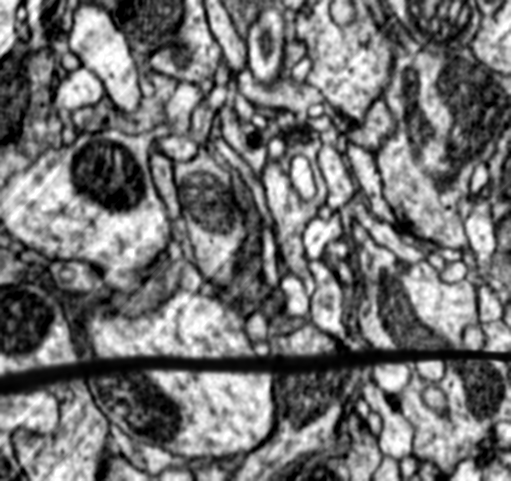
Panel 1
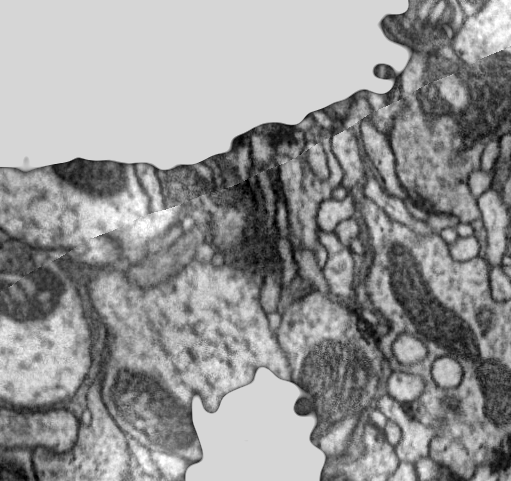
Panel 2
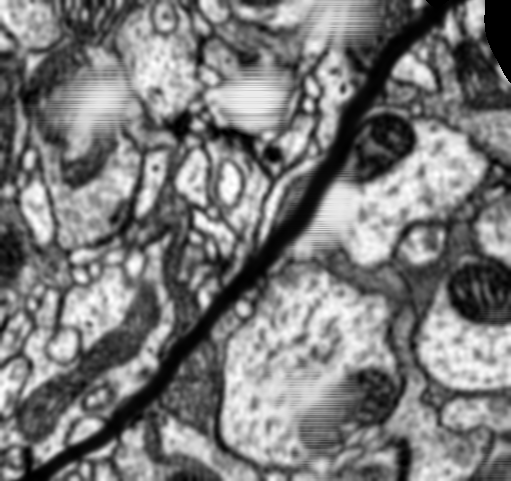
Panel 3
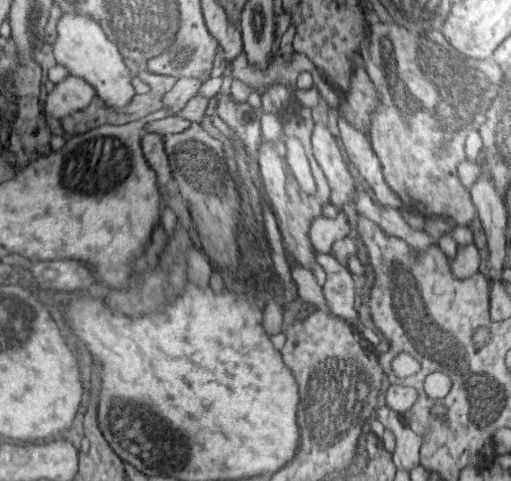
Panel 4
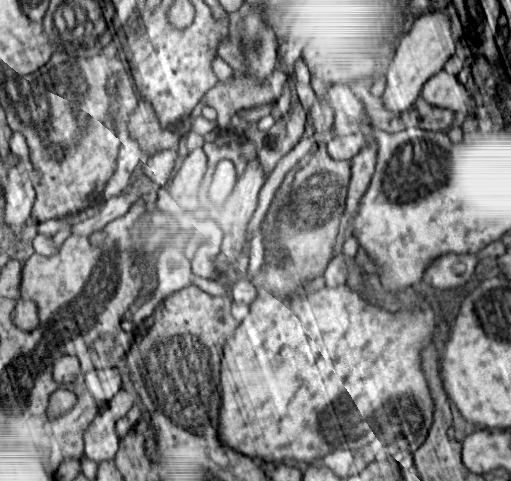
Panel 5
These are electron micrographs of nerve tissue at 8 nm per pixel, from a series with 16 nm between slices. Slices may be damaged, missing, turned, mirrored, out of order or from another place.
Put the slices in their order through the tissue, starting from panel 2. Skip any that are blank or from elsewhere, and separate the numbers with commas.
2, 4, 1, 5, 3

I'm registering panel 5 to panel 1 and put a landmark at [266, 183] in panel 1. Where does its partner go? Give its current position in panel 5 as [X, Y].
[258, 186]

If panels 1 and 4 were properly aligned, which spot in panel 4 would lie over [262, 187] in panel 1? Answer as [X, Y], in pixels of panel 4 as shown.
[256, 163]

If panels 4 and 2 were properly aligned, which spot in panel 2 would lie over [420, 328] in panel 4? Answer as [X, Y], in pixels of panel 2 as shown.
[422, 307]

